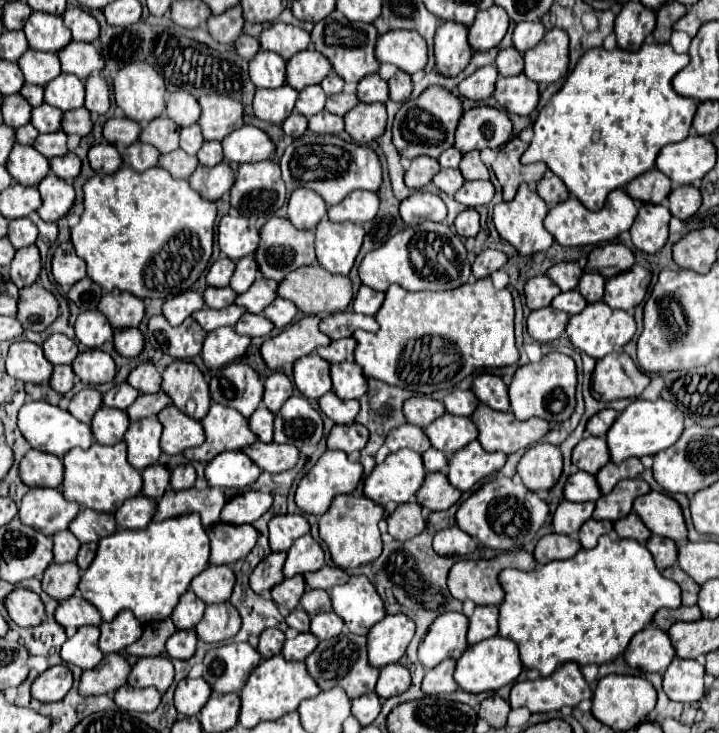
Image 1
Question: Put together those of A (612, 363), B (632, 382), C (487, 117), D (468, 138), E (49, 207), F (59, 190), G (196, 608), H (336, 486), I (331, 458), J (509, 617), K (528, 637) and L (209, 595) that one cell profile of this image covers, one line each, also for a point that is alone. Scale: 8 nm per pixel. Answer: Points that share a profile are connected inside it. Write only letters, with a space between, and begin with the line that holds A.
A B
C D
E F
G
H I
J K
L

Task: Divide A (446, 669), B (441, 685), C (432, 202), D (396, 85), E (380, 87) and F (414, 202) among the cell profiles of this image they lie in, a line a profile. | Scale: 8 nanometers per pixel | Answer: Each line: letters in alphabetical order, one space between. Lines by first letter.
A B
C F
D
E

